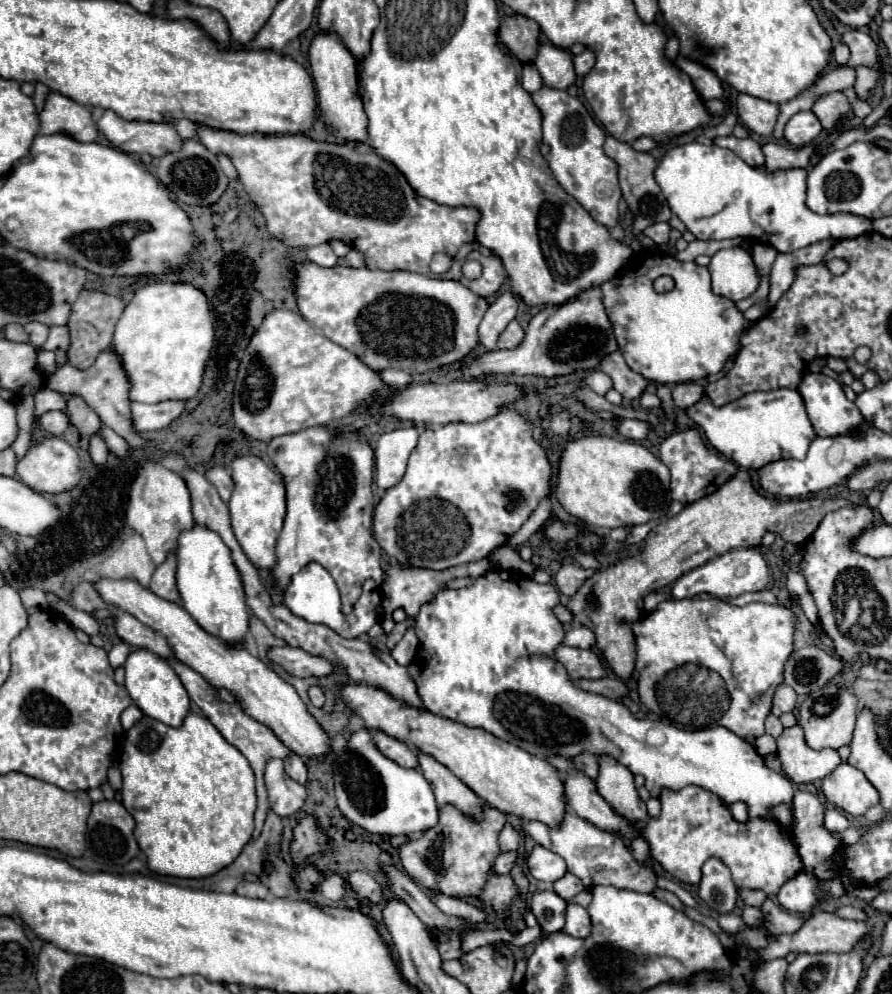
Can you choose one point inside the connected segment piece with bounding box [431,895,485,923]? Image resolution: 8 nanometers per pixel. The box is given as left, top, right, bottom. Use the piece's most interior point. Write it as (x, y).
(449, 905)

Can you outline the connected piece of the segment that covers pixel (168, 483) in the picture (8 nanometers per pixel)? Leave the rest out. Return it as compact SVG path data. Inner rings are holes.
M145 463L141 471L137 471L137 479L133 479L133 487L129 487L129 503L125 509L127 525L139 533L147 545L147 551L155 565L161 565L167 553L177 545L177 537L183 529L193 527L191 517L191 499L185 481L165 469L161 463Z

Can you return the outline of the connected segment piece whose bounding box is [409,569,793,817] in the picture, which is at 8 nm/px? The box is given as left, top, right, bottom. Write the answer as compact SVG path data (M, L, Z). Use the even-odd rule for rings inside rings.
M491 569L463 589L441 589L417 615L415 633L421 649L409 665L409 675L417 683L425 709L465 727L485 729L497 739L509 741L537 757L575 757L581 751L591 751L593 755L607 753L633 775L643 775L651 797L659 797L663 787L681 789L685 785L699 785L719 795L727 805L735 801L747 803L749 817L771 817L769 807L793 801L793 783L769 769L755 747L729 729L685 730L667 719L637 719L623 703L579 689L553 657L565 635L563 625L553 613L557 605L559 591L555 585L541 585L523 573L503 569Z

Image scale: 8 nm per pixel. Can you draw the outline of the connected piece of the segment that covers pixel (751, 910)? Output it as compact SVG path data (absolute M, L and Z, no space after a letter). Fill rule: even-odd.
M745 907L743 911L743 921L749 925L749 927L759 927L763 923L763 915L757 907Z

